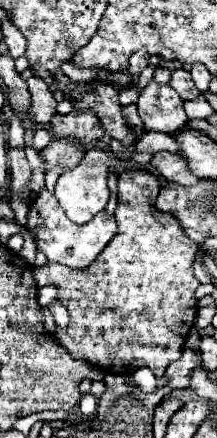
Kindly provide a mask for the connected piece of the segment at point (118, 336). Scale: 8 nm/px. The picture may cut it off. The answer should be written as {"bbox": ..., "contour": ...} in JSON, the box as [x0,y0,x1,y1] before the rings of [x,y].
{"bbox":[32,170,200,378],"contour":[[[130,170],[118,176],[118,208],[114,212],[118,226],[122,228],[118,236],[100,252],[100,256],[86,268],[76,270],[64,264],[46,262],[44,266],[32,266],[36,286],[58,288],[56,300],[68,308],[70,322],[64,330],[56,330],[52,336],[60,346],[68,350],[72,358],[82,358],[92,366],[100,366],[110,374],[132,374],[138,368],[150,368],[156,378],[180,358],[184,352],[184,340],[194,326],[198,312],[198,302],[194,290],[200,282],[194,278],[192,262],[198,252],[198,244],[192,242],[180,222],[170,214],[160,214],[150,200],[154,200],[154,190],[160,190],[160,180],[144,170]]]}

